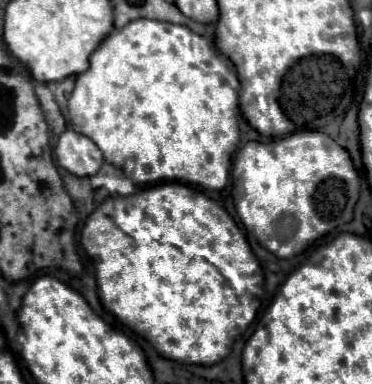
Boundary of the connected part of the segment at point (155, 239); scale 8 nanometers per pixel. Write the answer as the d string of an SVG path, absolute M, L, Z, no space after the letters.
M181 182L157 184L127 198L107 198L85 220L81 242L88 256L95 260L101 304L169 360L205 366L221 362L229 354L235 338L244 333L260 309L263 276L243 232L223 206Z

